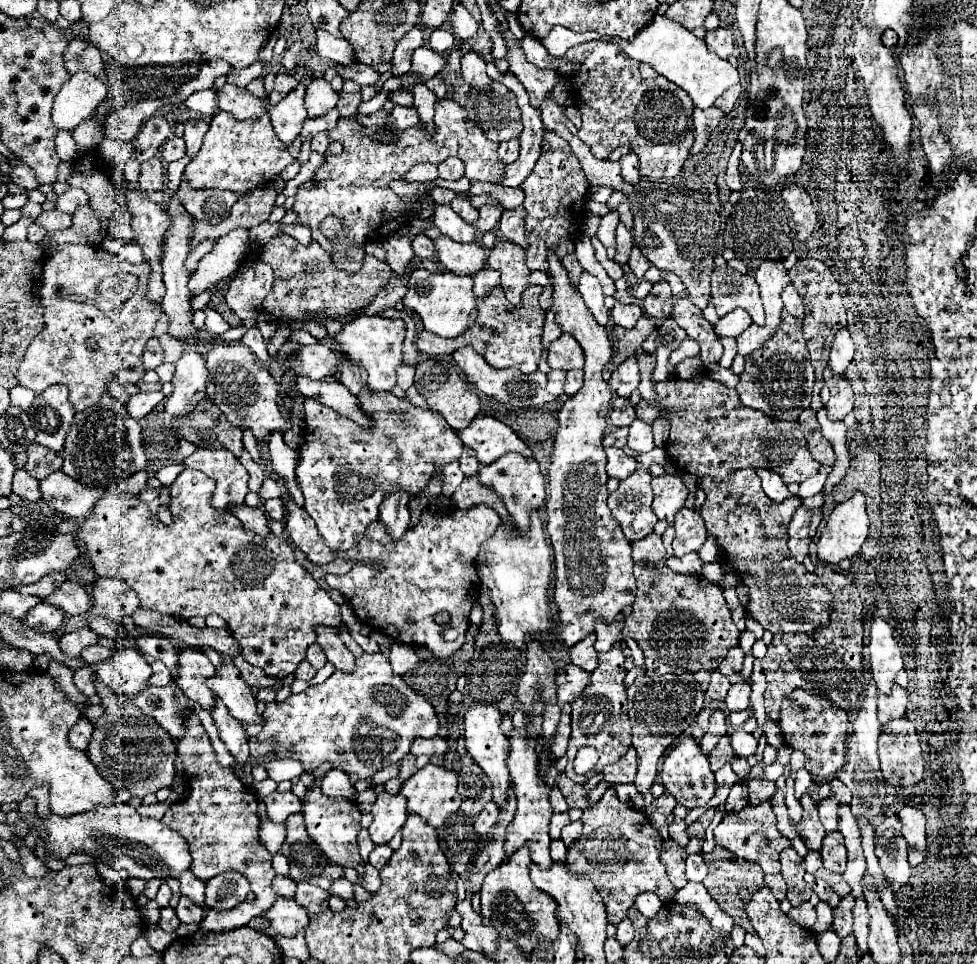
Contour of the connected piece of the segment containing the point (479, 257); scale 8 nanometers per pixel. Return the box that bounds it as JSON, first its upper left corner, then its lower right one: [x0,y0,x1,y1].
[436,234,488,276]

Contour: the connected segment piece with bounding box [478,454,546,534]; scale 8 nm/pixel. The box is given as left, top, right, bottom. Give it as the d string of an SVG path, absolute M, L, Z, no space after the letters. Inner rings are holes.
M506 454L502 458L498 458L494 464L490 466L482 466L478 472L478 482L490 490L494 490L506 510L510 512L512 520L516 522L516 528L522 534L528 534L530 528L530 512L532 510L544 510L546 506L546 480L538 468L538 462L532 458L526 458L522 454Z

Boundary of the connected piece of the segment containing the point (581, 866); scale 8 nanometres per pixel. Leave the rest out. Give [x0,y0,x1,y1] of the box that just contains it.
[566,788,676,926]

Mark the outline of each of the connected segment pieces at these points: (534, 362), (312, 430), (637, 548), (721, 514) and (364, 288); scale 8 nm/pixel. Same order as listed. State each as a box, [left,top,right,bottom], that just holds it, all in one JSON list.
[[416,286,544,374],[296,390,462,552],[622,532,740,676],[700,468,832,632],[252,234,394,320]]

